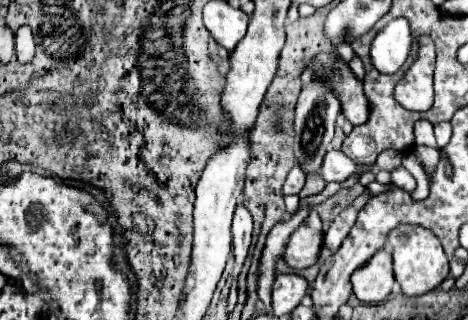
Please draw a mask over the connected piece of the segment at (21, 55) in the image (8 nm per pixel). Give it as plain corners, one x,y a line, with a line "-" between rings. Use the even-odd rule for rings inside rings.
28,26
16,30
16,58
20,62
30,62
34,58
34,36

